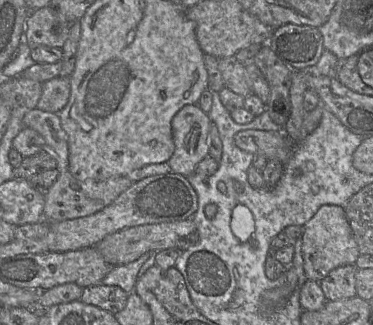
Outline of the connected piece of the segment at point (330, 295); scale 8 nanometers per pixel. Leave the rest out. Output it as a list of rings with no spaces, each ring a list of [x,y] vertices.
[[[354,264],[335,268],[319,282],[327,300],[340,300],[357,296],[355,287],[357,269]]]

